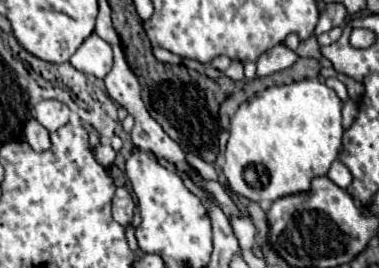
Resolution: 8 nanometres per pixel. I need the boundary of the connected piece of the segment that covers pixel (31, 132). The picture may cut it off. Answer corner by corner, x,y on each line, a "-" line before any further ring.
33,117
27,121
25,125
25,141
35,149
35,151
45,151
51,147
51,141
49,141
49,131

